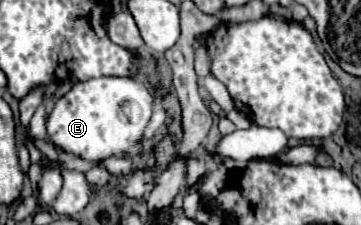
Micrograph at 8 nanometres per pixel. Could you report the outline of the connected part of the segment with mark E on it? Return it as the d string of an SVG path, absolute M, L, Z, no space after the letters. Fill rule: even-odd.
M101 76L89 78L85 82L75 82L67 94L57 98L51 114L45 120L45 126L49 142L53 146L95 164L111 156L121 158L141 156L143 132L149 124L151 114L153 114L153 96L141 82L129 76ZM123 102L139 106L139 112L133 112L127 124L117 114Z

